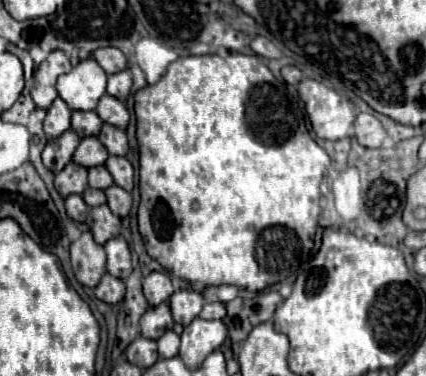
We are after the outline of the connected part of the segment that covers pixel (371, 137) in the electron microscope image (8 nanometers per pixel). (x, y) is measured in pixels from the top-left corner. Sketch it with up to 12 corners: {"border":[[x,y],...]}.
{"border":[[373,114],[355,120],[359,144],[381,148],[385,128]]}

